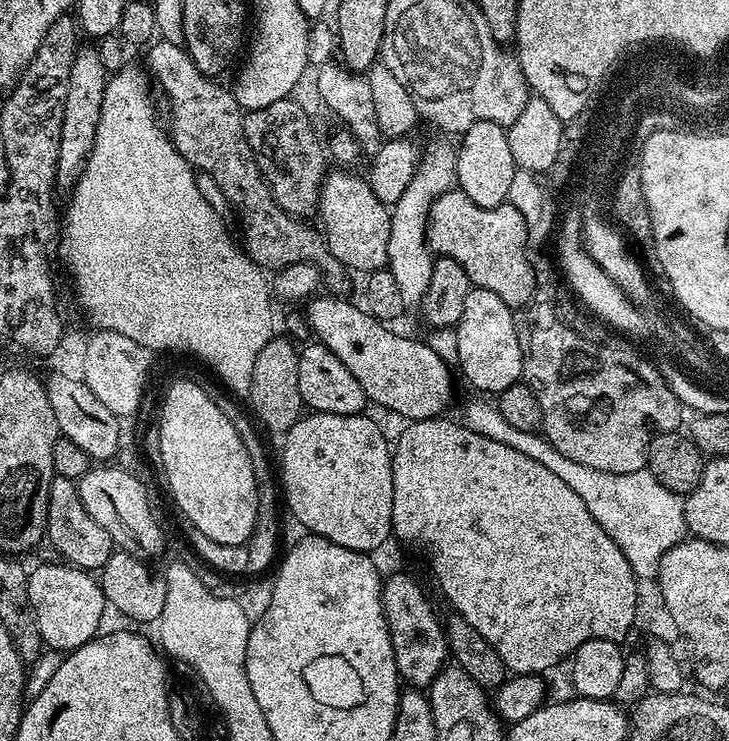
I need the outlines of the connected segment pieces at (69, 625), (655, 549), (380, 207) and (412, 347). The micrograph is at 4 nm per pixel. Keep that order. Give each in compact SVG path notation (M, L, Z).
M67 562L55 563L31 569L28 578L30 606L34 606L34 618L38 618L38 630L45 645L67 654L93 640L101 631L100 619L106 613L106 601L99 579L91 571L74 568Z
M468 404L464 408L462 423L465 428L474 430L494 442L502 442L502 446L510 446L514 450L526 454L526 458L534 458L534 462L542 462L546 470L551 470L590 510L590 515L610 538L626 554L626 562L630 562L632 572L637 581L655 581L660 574L660 563L674 545L685 539L688 527L684 517L685 497L676 492L666 490L658 478L650 471L631 472L630 474L610 474L602 470L594 470L594 466L582 466L582 462L574 462L574 458L566 458L550 443L548 437L535 432L517 430L502 418L502 414L492 405Z
M352 170L329 171L320 187L320 203L318 205L319 227L328 241L330 254L345 269L363 274L381 271L388 262L390 246L390 226L392 214L389 205L383 204L370 190L367 179L363 175L355 176Z
M317 295L307 301L308 317L306 323L311 329L311 335L319 343L324 344L339 360L346 365L346 370L358 378L358 386L367 394L373 405L385 408L396 416L401 416L404 422L413 420L434 420L445 415L444 407L452 400L452 372L449 361L444 360L423 339L411 340L408 336L399 336L391 332L389 325L383 320L375 320L371 312L351 304L348 300L335 300L332 296Z

